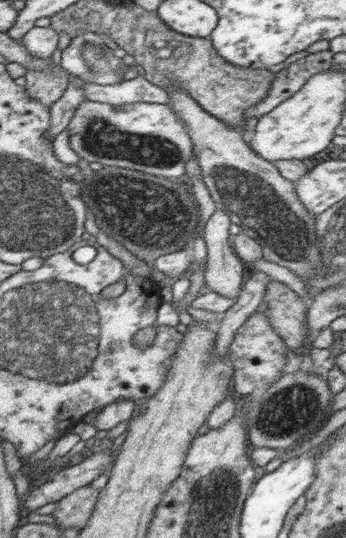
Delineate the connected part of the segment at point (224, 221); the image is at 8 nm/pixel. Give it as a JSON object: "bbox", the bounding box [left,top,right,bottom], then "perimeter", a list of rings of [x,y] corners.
{"bbox":[203,207,249,297],"perimeter":[[[218,207],[209,217],[203,239],[207,243],[207,291],[226,297],[237,297],[242,290],[249,268],[234,253],[230,244],[231,221],[224,209]]]}

